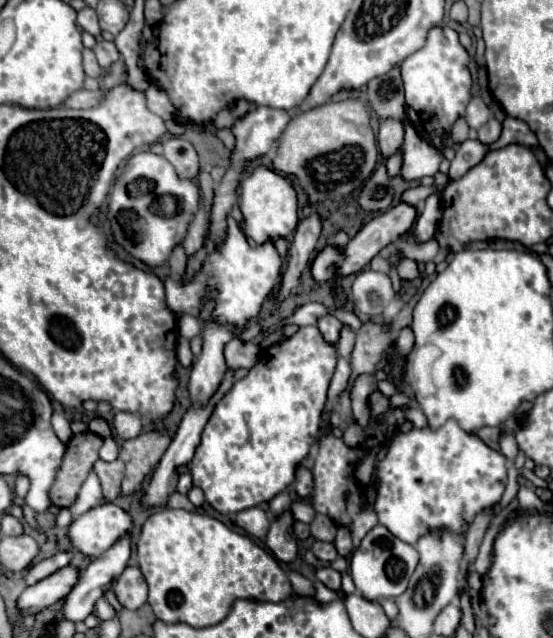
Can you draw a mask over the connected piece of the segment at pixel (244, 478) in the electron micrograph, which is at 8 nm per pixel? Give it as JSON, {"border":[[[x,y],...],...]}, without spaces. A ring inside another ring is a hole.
{"border":[[[316,325],[300,327],[290,339],[280,341],[260,353],[258,363],[248,375],[216,403],[190,463],[194,485],[206,495],[206,501],[220,513],[238,513],[270,501],[296,479],[296,467],[308,457],[314,439],[320,433],[320,415],[326,403],[328,383],[336,369],[336,347],[330,345]]]}

